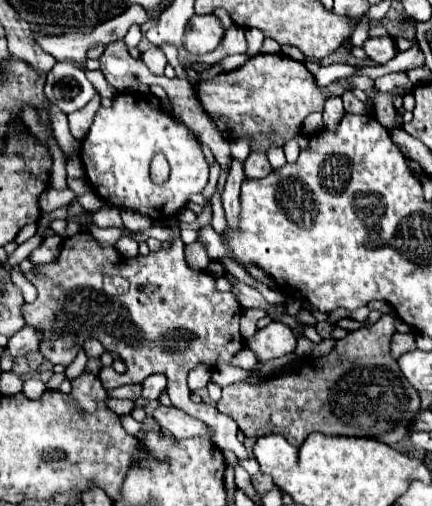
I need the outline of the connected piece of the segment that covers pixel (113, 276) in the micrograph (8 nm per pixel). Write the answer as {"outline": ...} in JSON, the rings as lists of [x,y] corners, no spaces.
{"outline":[[[89,232],[75,234],[63,240],[59,258],[55,262],[33,264],[33,272],[29,272],[27,278],[33,282],[33,286],[37,286],[39,296],[35,302],[23,304],[21,314],[25,318],[25,324],[37,330],[39,352],[51,364],[69,366],[75,360],[77,352],[83,348],[83,342],[87,338],[95,338],[105,346],[105,350],[121,356],[127,366],[127,372],[121,374],[121,378],[117,378],[117,372],[112,367],[102,368],[112,372],[112,378],[100,378],[106,389],[115,389],[123,384],[139,384],[151,374],[163,374],[167,378],[167,392],[171,404],[185,414],[201,420],[215,434],[215,444],[221,450],[231,450],[239,458],[247,458],[245,446],[237,440],[237,424],[229,416],[217,412],[215,406],[199,406],[189,398],[189,370],[193,370],[197,364],[231,364],[231,358],[243,348],[243,336],[239,334],[241,306],[237,306],[233,294],[217,292],[215,278],[209,272],[191,270],[185,264],[184,248],[184,242],[178,237],[171,242],[169,250],[151,252],[149,256],[125,258],[111,246],[99,246]]]}

